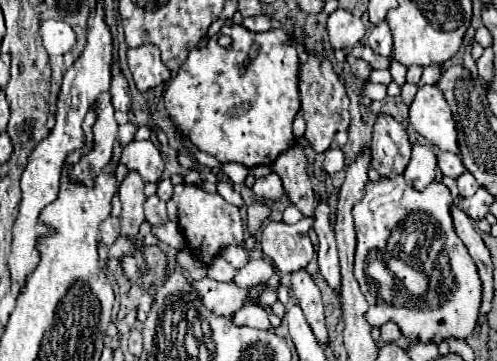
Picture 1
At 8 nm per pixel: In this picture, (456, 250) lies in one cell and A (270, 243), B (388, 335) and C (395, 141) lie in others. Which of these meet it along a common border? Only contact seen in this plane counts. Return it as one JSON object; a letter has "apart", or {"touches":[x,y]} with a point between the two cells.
{"A":"apart","B":{"touches":[395,324]},"C":{"touches":[391,178]}}

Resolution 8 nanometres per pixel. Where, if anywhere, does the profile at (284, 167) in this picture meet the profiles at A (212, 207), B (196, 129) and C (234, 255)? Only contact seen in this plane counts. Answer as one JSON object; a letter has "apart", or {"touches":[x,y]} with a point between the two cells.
{"A":"apart","B":{"touches":[281,153]},"C":"apart"}

